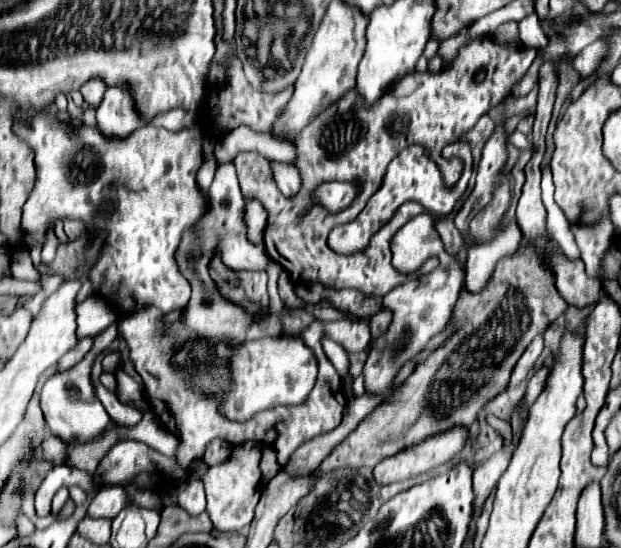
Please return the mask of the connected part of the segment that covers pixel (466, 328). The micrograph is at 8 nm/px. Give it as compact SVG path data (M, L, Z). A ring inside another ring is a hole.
M532 246L504 258L484 292L468 292L462 286L452 318L456 330L422 360L406 378L396 400L378 404L318 466L314 484L332 470L374 468L384 456L400 452L404 444L416 444L440 428L472 424L480 410L508 386L508 376L526 346L542 334L562 312L566 302L556 292L552 274L538 262Z

